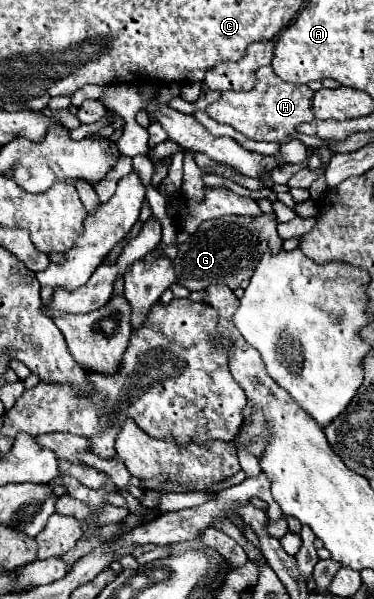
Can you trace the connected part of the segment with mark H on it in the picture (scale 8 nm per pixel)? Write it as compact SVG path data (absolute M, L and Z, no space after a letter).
M270 65L258 67L254 71L254 77L256 83L250 91L222 91L218 101L206 107L206 113L218 123L232 125L236 131L240 131L252 141L276 141L280 145L292 141L298 135L296 127L300 123L316 121L312 109L314 91L308 85L292 85L278 79Z

